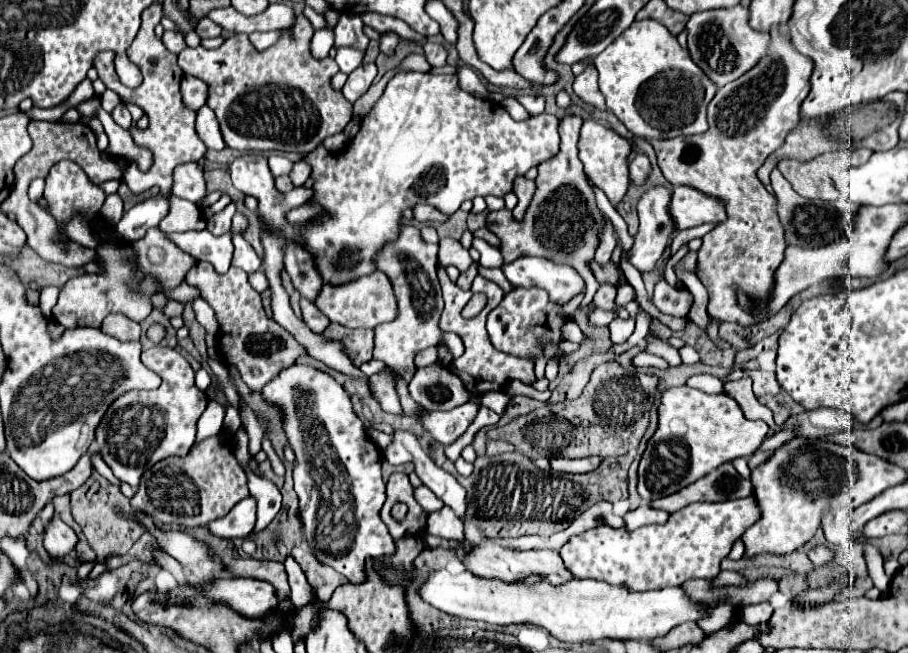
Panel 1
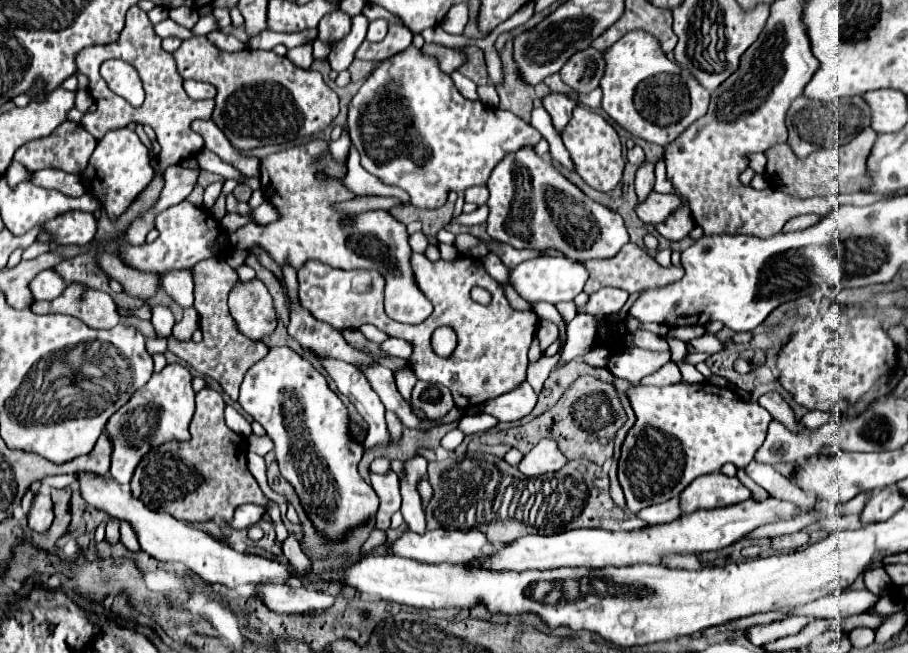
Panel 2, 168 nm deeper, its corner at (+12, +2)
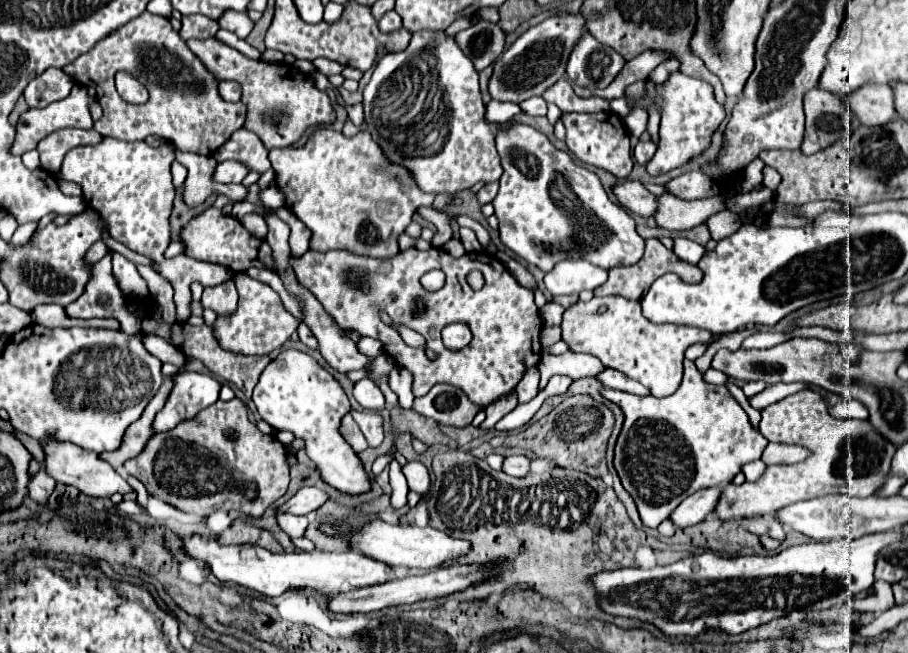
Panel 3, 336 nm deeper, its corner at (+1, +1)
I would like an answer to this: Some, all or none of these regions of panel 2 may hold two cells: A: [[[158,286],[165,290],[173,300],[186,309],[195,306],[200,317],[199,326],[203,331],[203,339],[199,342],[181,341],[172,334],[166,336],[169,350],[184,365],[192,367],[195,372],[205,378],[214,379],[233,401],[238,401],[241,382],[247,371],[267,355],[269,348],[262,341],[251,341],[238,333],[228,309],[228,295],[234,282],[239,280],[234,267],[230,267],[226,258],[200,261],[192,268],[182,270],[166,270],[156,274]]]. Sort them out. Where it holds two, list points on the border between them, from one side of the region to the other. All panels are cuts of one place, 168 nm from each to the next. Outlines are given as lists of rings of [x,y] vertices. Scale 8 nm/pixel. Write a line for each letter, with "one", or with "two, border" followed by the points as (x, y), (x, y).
A: two, border (191, 269), (194, 271), (194, 305)

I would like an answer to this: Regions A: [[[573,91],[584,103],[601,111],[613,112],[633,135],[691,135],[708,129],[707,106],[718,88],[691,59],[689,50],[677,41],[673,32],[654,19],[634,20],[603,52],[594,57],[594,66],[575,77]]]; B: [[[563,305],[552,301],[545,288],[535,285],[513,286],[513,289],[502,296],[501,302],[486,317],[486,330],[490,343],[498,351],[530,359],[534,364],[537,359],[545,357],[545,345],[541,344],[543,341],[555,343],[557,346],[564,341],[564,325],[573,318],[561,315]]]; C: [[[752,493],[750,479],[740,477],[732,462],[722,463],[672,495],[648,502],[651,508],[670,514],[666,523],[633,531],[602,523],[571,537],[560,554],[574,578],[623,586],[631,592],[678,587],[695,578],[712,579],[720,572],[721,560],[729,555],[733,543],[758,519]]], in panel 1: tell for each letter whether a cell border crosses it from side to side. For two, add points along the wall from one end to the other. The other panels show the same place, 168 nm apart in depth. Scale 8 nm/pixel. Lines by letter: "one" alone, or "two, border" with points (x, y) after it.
A: two, border (594, 65), (597, 72), (597, 89), (601, 93), (607, 109)
B: one
C: two, border (751, 496), (720, 501), (695, 501), (669, 513)

